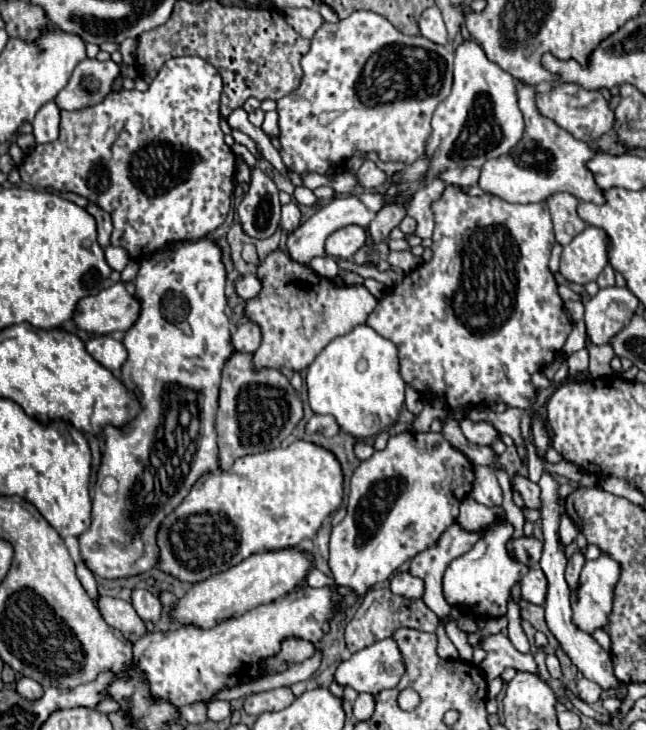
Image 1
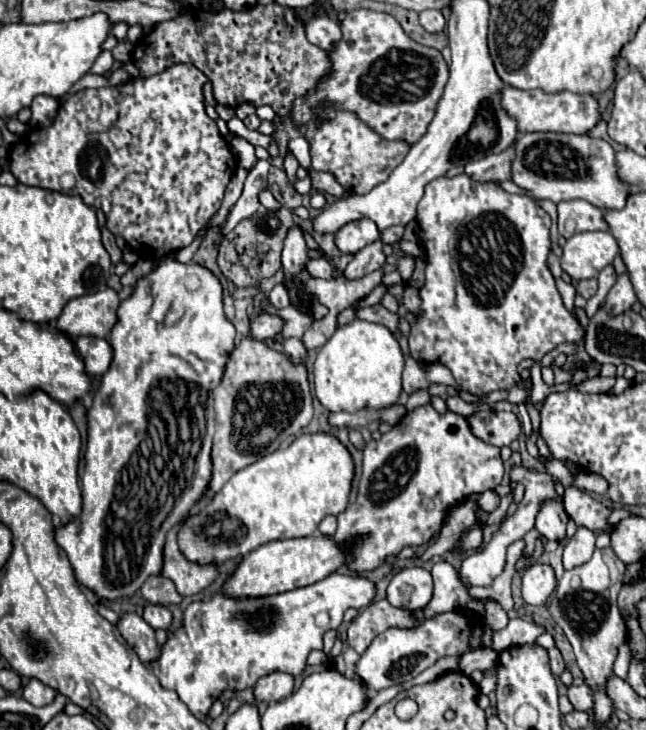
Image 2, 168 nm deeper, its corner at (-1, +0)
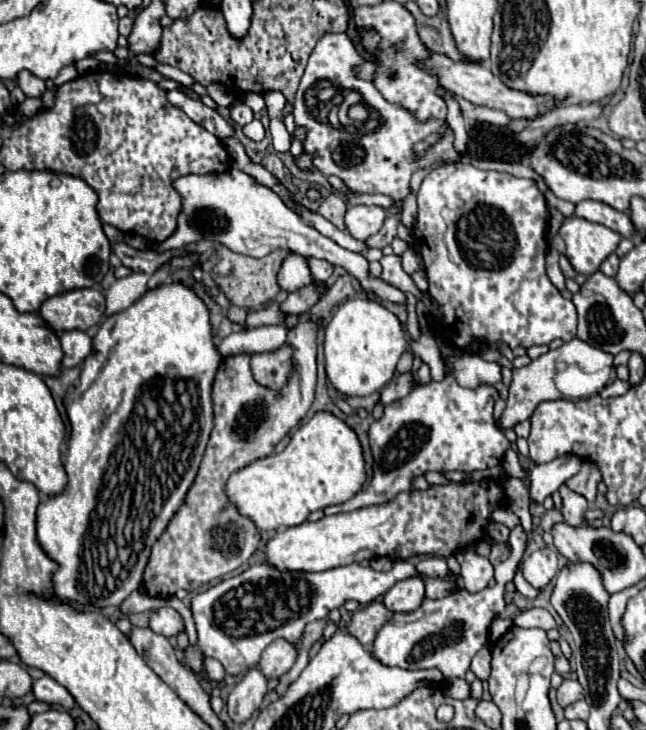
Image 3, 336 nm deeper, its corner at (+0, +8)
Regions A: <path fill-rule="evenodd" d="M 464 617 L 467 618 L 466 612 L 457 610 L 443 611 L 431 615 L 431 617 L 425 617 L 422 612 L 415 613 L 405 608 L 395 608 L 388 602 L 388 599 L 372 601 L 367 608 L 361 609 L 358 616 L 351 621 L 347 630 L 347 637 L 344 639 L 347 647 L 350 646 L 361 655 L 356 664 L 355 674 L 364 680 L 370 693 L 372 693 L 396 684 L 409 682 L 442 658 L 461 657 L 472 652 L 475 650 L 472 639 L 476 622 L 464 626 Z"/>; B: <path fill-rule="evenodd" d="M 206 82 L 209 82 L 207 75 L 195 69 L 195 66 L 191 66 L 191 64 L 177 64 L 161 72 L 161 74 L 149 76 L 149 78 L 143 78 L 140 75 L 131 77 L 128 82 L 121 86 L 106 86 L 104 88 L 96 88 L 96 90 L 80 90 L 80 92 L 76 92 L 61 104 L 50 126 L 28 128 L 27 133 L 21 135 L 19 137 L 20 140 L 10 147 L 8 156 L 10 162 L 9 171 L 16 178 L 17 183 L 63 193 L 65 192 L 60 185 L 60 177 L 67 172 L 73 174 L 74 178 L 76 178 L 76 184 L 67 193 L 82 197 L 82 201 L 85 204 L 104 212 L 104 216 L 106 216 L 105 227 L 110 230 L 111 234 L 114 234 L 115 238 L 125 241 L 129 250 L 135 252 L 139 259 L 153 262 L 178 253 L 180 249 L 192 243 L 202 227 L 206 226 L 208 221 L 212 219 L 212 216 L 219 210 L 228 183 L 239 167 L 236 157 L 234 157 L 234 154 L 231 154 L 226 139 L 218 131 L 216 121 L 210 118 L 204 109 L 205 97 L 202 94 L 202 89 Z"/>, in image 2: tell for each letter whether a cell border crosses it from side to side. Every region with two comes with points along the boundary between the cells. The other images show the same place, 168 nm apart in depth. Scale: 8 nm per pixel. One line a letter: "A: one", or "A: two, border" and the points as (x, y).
A: two, border (415, 613), (415, 623), (412, 626), (408, 628), (388, 627), (360, 654)
B: one

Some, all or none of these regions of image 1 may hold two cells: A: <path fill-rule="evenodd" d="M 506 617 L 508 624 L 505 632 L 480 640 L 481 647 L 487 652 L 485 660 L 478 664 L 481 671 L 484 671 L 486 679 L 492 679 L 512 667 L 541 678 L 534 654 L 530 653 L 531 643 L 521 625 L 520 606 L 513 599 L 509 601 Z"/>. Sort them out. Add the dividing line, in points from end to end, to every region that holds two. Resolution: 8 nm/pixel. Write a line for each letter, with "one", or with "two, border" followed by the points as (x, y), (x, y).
A: two, border (505, 632), (505, 635), (517, 650), (522, 653), (529, 653)

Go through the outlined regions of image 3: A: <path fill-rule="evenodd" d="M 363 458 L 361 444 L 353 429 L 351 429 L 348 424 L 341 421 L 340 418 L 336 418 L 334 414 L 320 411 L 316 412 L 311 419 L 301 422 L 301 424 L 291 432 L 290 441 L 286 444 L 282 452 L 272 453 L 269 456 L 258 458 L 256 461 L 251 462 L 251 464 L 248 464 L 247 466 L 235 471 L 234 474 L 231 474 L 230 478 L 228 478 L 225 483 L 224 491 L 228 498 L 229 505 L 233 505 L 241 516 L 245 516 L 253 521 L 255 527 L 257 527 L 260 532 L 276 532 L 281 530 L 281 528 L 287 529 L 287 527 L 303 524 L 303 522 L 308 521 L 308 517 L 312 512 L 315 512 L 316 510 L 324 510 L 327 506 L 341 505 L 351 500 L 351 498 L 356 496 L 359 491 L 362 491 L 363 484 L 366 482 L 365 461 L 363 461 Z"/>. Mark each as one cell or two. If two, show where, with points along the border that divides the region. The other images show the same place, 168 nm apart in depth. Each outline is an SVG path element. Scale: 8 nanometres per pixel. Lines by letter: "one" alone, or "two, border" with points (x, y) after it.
A: one

